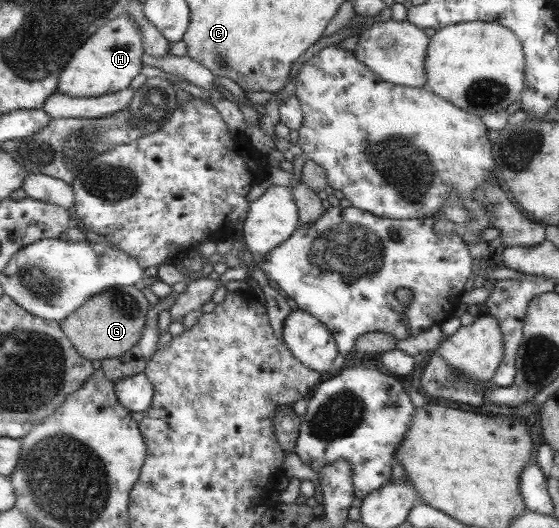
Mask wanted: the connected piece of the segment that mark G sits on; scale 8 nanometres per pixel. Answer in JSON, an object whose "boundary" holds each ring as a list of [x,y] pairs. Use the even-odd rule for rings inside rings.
{"boundary":[[[123,286],[93,296],[93,300],[81,306],[69,320],[62,320],[60,325],[73,340],[77,352],[89,356],[89,360],[119,359],[140,344],[148,316],[149,300],[145,294],[135,286]]]}

